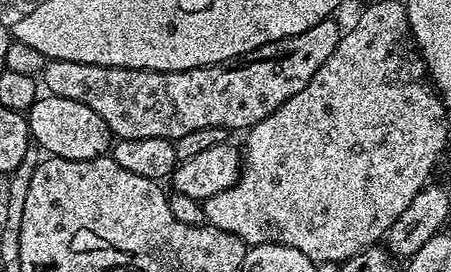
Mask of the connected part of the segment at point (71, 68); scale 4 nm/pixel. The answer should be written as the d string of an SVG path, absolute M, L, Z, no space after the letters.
M335 17L327 18L298 36L271 42L255 56L193 70L127 70L125 66L54 58L45 61L42 86L51 97L78 100L78 104L98 112L117 139L175 140L207 126L244 132L282 108L290 96L298 96L310 84L314 72L330 60L342 33L342 26L336 21Z

